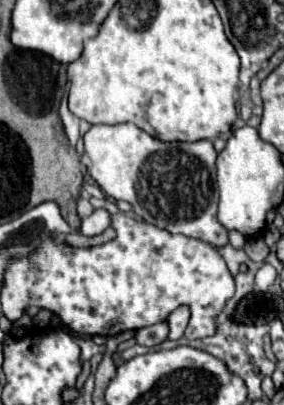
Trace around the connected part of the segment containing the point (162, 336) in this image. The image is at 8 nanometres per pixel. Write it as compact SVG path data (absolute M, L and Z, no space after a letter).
M161 321L157 325L151 325L151 327L143 327L137 331L135 339L139 345L145 345L145 347L155 347L159 343L163 343L169 335L169 323L167 321Z

